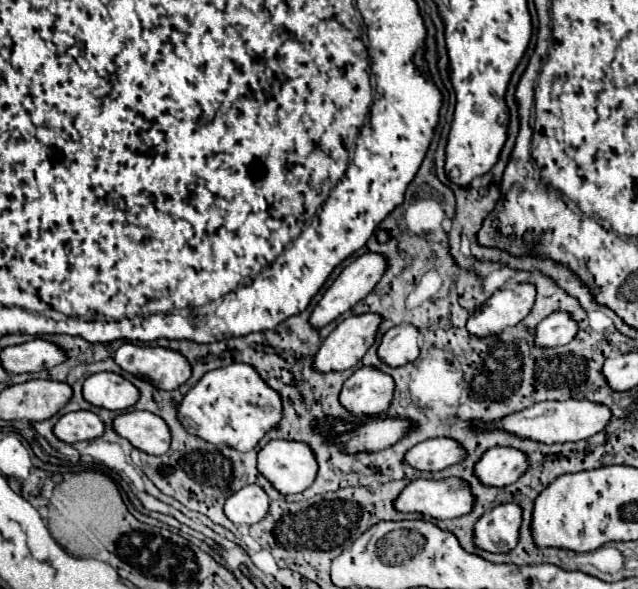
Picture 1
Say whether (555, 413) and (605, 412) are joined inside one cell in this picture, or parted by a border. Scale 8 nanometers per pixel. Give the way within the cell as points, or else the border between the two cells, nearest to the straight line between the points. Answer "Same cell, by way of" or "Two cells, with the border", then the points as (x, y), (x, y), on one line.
Same cell, by way of (580, 413)

